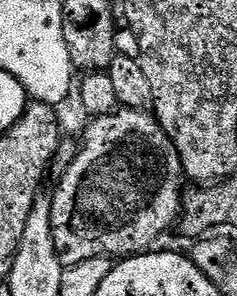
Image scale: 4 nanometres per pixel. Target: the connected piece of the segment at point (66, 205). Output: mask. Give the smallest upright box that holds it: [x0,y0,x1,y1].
[50,107,186,264]

